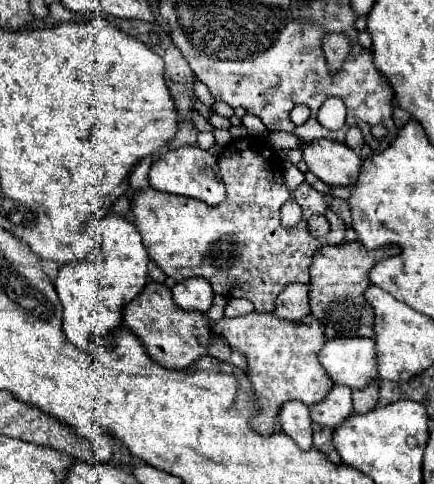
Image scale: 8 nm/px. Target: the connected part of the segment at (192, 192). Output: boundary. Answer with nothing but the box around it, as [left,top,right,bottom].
[150,146,226,206]

